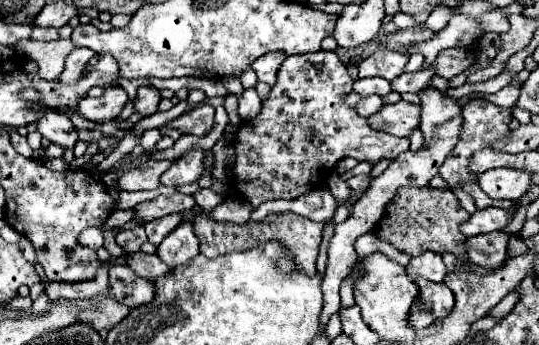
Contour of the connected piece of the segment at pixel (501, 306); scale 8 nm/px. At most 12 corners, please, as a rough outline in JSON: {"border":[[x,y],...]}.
{"border":[[519,290],[505,296],[489,314],[505,316],[519,302]]}

